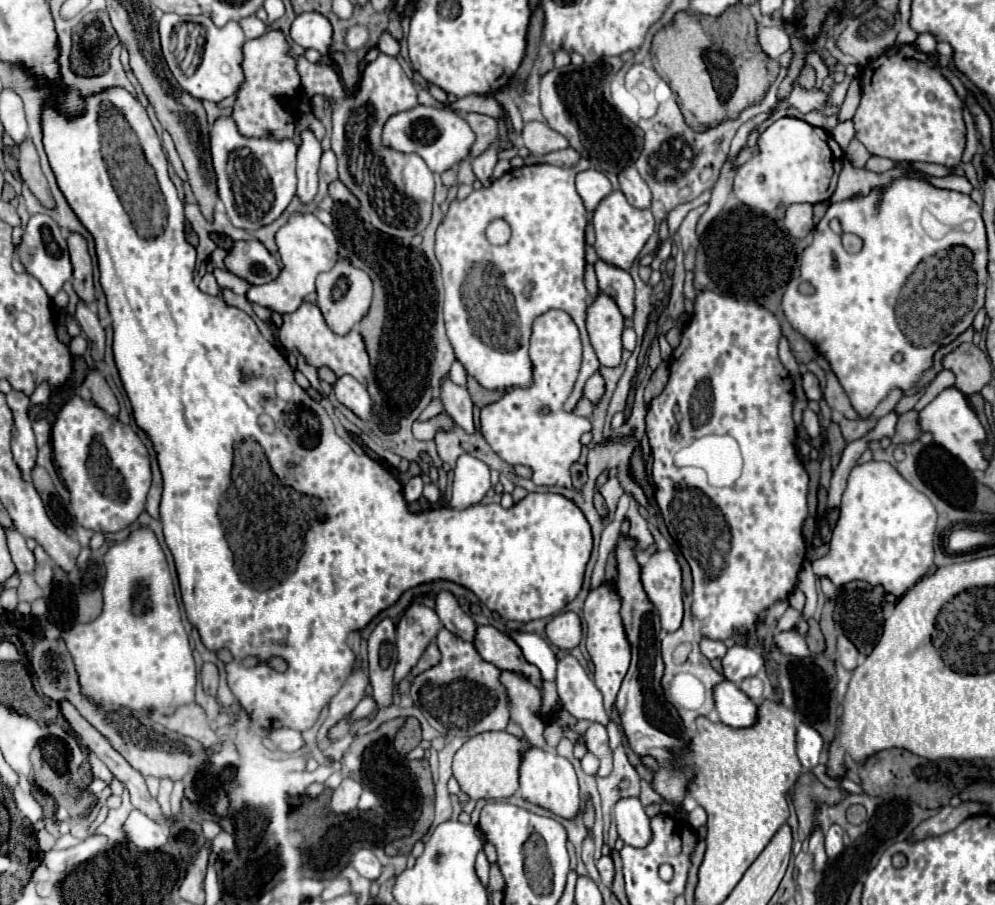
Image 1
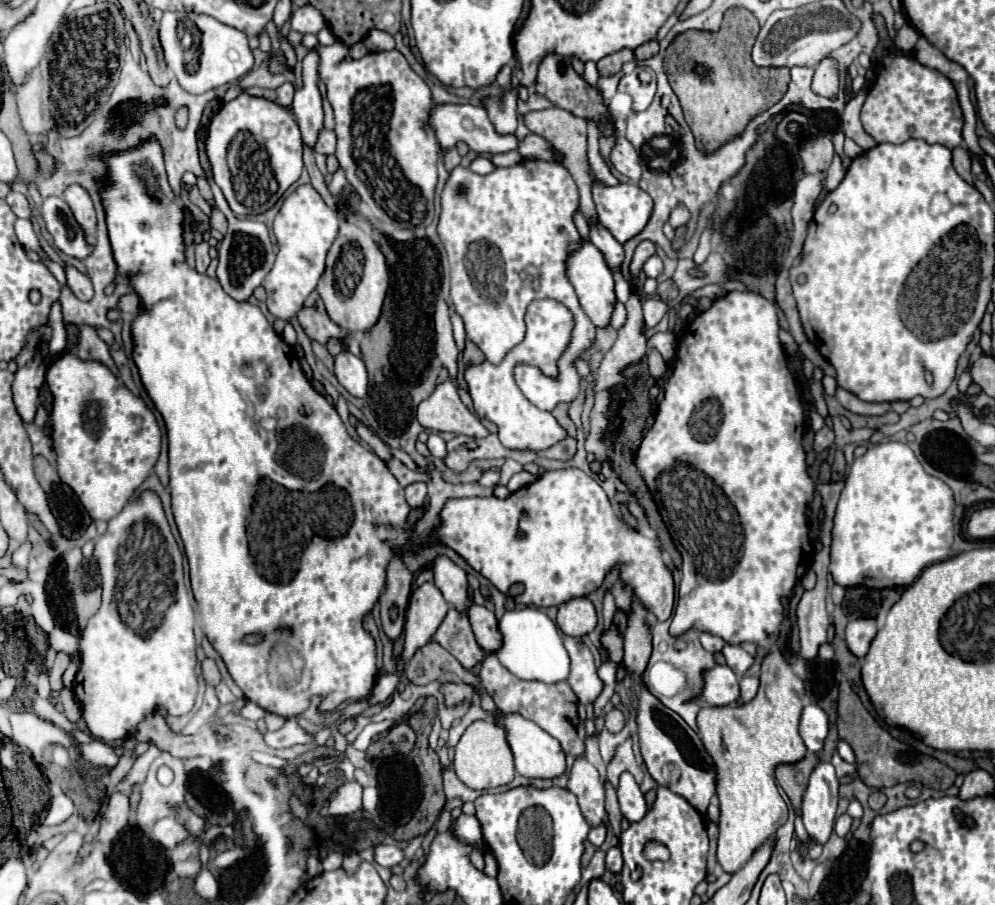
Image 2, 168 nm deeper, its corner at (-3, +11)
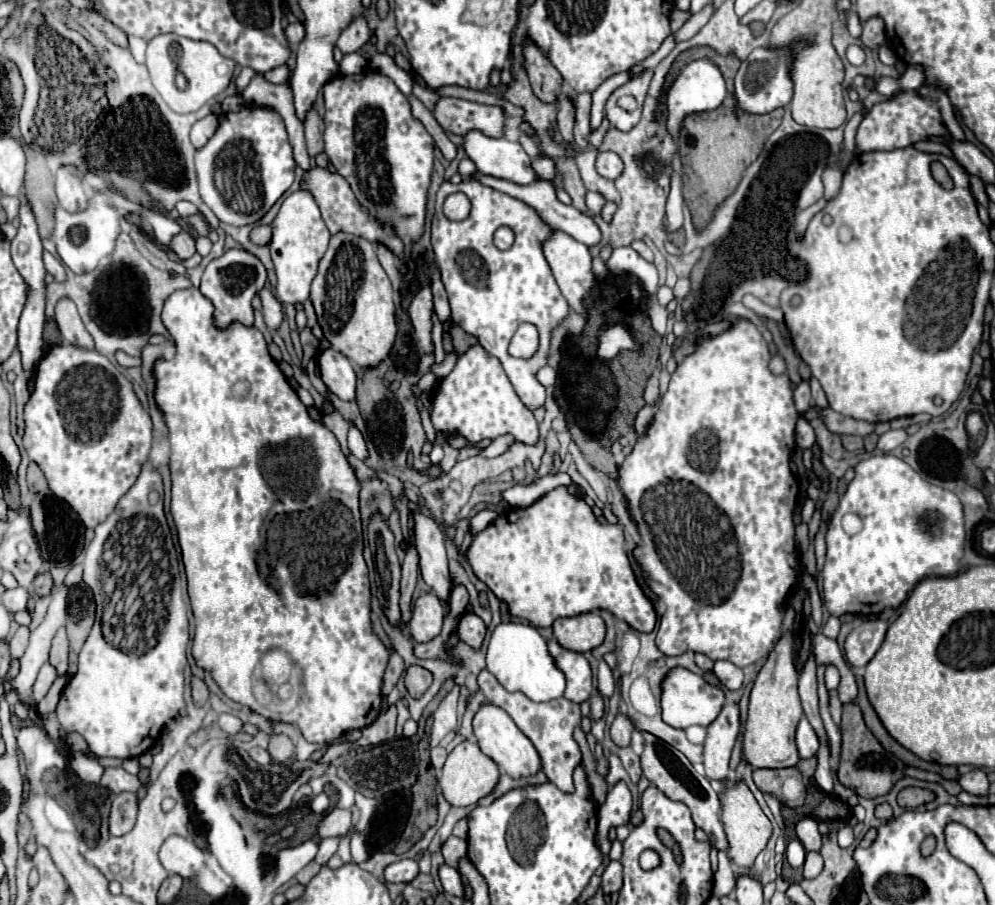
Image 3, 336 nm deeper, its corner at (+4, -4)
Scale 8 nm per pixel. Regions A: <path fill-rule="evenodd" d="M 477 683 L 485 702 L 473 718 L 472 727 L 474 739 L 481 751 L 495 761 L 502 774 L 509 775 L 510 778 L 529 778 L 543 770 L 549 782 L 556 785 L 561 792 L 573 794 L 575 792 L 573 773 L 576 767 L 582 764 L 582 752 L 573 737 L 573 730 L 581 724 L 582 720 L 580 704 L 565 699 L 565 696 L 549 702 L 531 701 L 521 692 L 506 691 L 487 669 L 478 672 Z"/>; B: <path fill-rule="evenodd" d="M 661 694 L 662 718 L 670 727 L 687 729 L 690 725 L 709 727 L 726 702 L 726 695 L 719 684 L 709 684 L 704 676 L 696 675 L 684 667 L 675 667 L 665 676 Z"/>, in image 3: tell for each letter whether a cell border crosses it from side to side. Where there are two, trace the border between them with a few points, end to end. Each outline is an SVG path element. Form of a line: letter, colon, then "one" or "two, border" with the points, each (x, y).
A: two, border (485, 702), (499, 706), (529, 739), (538, 752), (542, 769)
B: one

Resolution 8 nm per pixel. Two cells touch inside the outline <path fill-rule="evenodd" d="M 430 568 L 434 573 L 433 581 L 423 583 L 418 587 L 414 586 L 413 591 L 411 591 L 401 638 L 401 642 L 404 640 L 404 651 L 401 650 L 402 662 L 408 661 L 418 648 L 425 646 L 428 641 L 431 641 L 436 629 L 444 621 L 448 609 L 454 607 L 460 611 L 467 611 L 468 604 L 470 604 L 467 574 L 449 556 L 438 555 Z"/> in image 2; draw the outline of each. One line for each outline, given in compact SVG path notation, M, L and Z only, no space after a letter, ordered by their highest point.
M438 555L430 568L434 573L433 583L440 589L448 605L467 611L470 589L466 572L445 555Z
M433 581L414 586L401 638L401 642L404 640L404 651L401 650L402 662L408 661L418 648L431 641L450 608L451 605L448 605Z

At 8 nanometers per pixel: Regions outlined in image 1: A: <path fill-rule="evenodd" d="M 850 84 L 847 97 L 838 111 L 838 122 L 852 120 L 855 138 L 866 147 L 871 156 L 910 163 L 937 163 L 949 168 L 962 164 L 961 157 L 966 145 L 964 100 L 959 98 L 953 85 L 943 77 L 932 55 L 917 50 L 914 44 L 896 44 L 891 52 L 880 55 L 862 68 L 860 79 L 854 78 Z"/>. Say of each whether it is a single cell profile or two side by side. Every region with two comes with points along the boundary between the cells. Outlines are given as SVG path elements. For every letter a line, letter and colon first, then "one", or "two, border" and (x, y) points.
A: two, border (859, 79), (860, 99), (852, 119)

